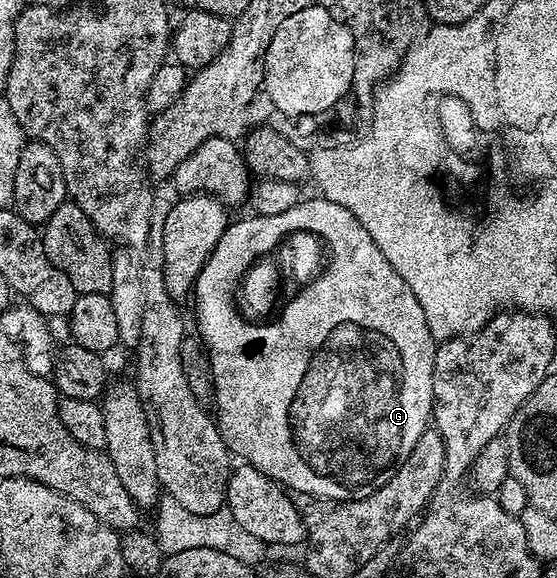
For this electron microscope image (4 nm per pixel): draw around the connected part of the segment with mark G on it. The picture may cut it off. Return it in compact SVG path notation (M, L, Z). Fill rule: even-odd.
M314 196L314 197L315 197L315 198L311 198L311 199L309 199L309 200L308 200L308 202L307 202L307 199L306 199L306 200L301 200L301 201L300 201L300 202L298 202L298 203L297 203L297 204L296 204L296 205L295 205L295 206L294 206L294 207L293 207L293 208L289 208L289 212L281 212L281 213L279 213L279 214L278 214L278 215L277 215L277 216L261 216L261 215L260 215L260 214L255 214L255 215L254 215L254 216L250 216L250 217L251 217L251 218L243 218L243 219L241 219L241 220L240 220L240 222L235 222L235 221L232 221L232 222L231 222L231 223L230 223L230 225L228 225L228 227L227 227L227 231L225 231L225 232L224 232L224 233L223 233L223 235L222 235L222 236L221 236L221 240L220 240L220 241L219 241L219 243L218 243L218 244L217 244L217 248L216 248L216 249L215 249L215 250L214 250L214 252L212 252L212 253L211 253L211 255L210 255L210 256L209 256L209 260L208 260L208 261L207 261L207 263L206 263L206 264L205 264L205 268L204 268L204 269L203 269L203 271L201 271L201 273L200 273L200 274L199 274L199 279L197 279L197 280L196 280L196 281L195 281L195 289L194 289L194 291L193 291L193 303L194 303L194 302L195 302L195 318L196 318L196 320L197 320L197 321L199 321L199 330L197 330L197 334L198 334L198 337L200 337L200 338L202 338L202 340L203 340L203 345L204 345L204 346L206 346L206 347L207 347L207 353L208 353L208 354L210 354L210 355L211 355L211 380L212 380L212 383L213 383L213 390L214 390L214 394L213 394L213 417L214 417L214 419L215 419L215 421L216 421L216 423L217 423L217 425L218 425L218 427L219 427L219 435L220 435L220 436L221 436L221 437L222 437L222 438L223 438L223 443L224 443L224 444L226 444L226 446L227 446L227 449L228 449L228 450L230 450L230 451L231 451L231 453L232 453L232 455L234 455L234 457L235 457L235 458L236 458L236 459L239 459L239 460L242 460L242 461L243 461L243 462L244 462L244 463L246 463L246 465L249 465L249 466L252 466L252 467L253 467L253 468L257 468L257 469L258 469L258 470L259 470L259 471L261 471L261 473L262 473L262 474L264 474L264 475L265 475L265 476L269 476L269 477L270 477L270 478L272 478L272 479L273 479L273 480L274 480L274 482L278 482L278 483L279 483L279 485L280 485L280 486L282 486L282 487L284 487L284 488L286 488L286 489L287 489L287 490L288 490L288 491L291 491L291 492L305 492L305 493L306 493L306 494L312 494L312 495L313 495L313 496L317 496L317 497L318 497L318 498L334 498L334 499L335 499L335 501L337 501L337 502L355 502L355 501L357 501L357 499L358 499L358 498L364 498L364 497L365 497L365 496L369 496L369 495L370 495L370 494L372 494L372 493L373 493L373 492L377 492L377 488L381 488L381 487L382 487L382 486L384 486L384 484L386 484L386 483L387 483L387 481L388 481L388 480L390 480L390 478L391 478L391 477L393 477L393 476L394 476L394 474L395 474L395 470L396 470L396 469L397 469L397 468L401 468L401 464L405 464L405 460L406 460L406 459L407 459L407 457L408 457L408 456L409 456L409 452L413 452L413 444L417 444L417 440L421 440L421 436L422 436L422 435L423 435L423 433L425 433L425 431L426 431L426 430L428 430L428 428L429 428L429 423L430 423L430 422L431 422L431 421L432 421L432 418L433 418L433 360L434 360L434 359L435 359L435 348L436 348L436 345L437 345L437 338L434 338L434 336L433 336L433 335L431 335L431 326L430 326L430 324L429 324L429 323L427 323L427 322L430 322L430 321L429 321L429 316L428 316L428 315L427 315L427 314L426 314L426 313L425 313L425 312L421 312L421 304L417 304L417 296L413 296L413 292L411 292L411 291L410 291L410 290L409 290L409 285L407 285L407 284L405 284L405 281L403 281L403 280L401 280L401 276L399 276L399 275L398 275L398 274L397 274L397 272L395 272L395 271L394 271L394 270L393 270L393 266L392 266L392 265L391 265L391 264L389 264L389 261L387 261L387 260L386 260L386 258L385 258L385 255L384 255L384 253L383 253L383 252L381 252L381 249L379 249L379 248L377 248L377 244L375 244L375 243L374 243L374 242L373 242L373 238L372 238L372 237L371 237L371 236L370 236L370 234L369 234L369 233L368 233L368 232L367 232L367 231L366 231L366 230L365 230L365 228L363 228L363 227L362 227L362 224L361 224L361 221L360 221L360 220L357 220L357 217L355 217L355 216L353 216L353 212L349 212L349 211L348 211L348 210L346 210L346 209L345 209L345 208L341 208L341 204L333 204L333 203L332 203L332 202L330 202L330 200L329 200L329 199L327 199L327 198L325 198L325 197L322 197L322 196ZM298 234L312 234L312 236L313 236L313 237L315 237L315 238L324 238L324 240L325 240L325 241L327 241L327 250L328 250L328 252L329 252L329 253L331 253L331 259L329 259L329 260L328 260L328 262L327 262L327 271L325 271L325 272L324 272L324 274L323 274L323 275L321 275L321 276L320 276L320 278L319 278L319 279L317 279L317 280L316 280L316 282L311 282L311 283L309 283L309 284L308 284L308 286L307 286L307 287L305 287L305 288L304 288L304 290L303 290L303 291L301 291L301 292L300 292L300 294L299 294L299 295L297 295L297 296L296 296L296 298L295 298L295 299L293 299L293 300L292 300L292 302L287 302L287 303L285 303L285 304L284 304L284 306L283 306L283 307L281 307L281 308L280 308L280 310L279 310L279 306L278 306L278 304L277 304L277 303L275 303L275 302L271 302L271 303L269 303L269 304L268 304L268 306L267 306L267 282L268 282L268 284L269 284L269 285L271 285L271 286L283 286L283 285L285 285L285 284L286 284L286 282L287 282L287 277L289 277L289 276L290 276L290 274L292 274L292 276L293 276L293 277L295 277L295 278L296 278L296 280L297 280L297 281L299 281L299 282L303 282L303 281L305 281L305 280L306 280L306 278L307 278L307 254L306 254L306 252L305 252L305 251L303 251L303 250L302 250L302 248L301 248L301 247L299 247L299 246L295 246L295 247L293 247L293 248L292 248L292 250L291 250L291 258L287 258L287 259L283 259L283 258L278 258L278 256L277 256L277 255L275 255L275 254L271 254L271 253L273 253L273 252L274 252L274 250L275 250L275 249L277 249L277 248L278 248L278 246L279 246L279 241L281 241L281 240L282 240L282 238L295 238L295 237L297 237L297 236L298 236ZM266 254L271 254L271 255L269 255L269 256L268 256L268 258L267 258L267 262L268 262L268 264L269 264L269 265L271 265L271 267L269 267L269 268L268 268L268 270L266 270L266 268L265 268L265 267L263 267L263 266L255 266L255 265L257 265L257 264L258 264L258 262L259 262L259 261L261 261L261 260L262 260L262 258L263 258L263 257L265 257L265 256L266 256ZM351 434L355 434L355 442L356 442L356 444L357 444L357 445L359 445L359 446L360 446L360 448L361 448L361 449L363 449L363 450L375 450L375 458L367 458L367 459L365 459L365 460L364 460L364 462L363 462L363 463L361 463L361 464L360 464L360 466L359 466L359 462L358 462L358 460L357 460L357 459L355 459L355 458L351 458Z

